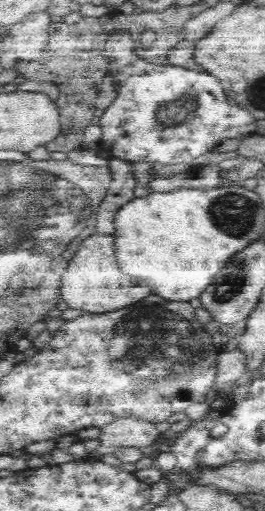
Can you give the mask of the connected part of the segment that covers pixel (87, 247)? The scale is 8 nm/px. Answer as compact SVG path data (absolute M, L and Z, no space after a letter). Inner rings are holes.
M93 234L85 239L69 262L61 268L61 297L68 307L83 310L89 313L105 313L117 307L129 305L149 293L149 287L141 283L141 287L133 287L133 291L119 291L125 283L123 273L117 267L113 257L115 237L114 234Z

